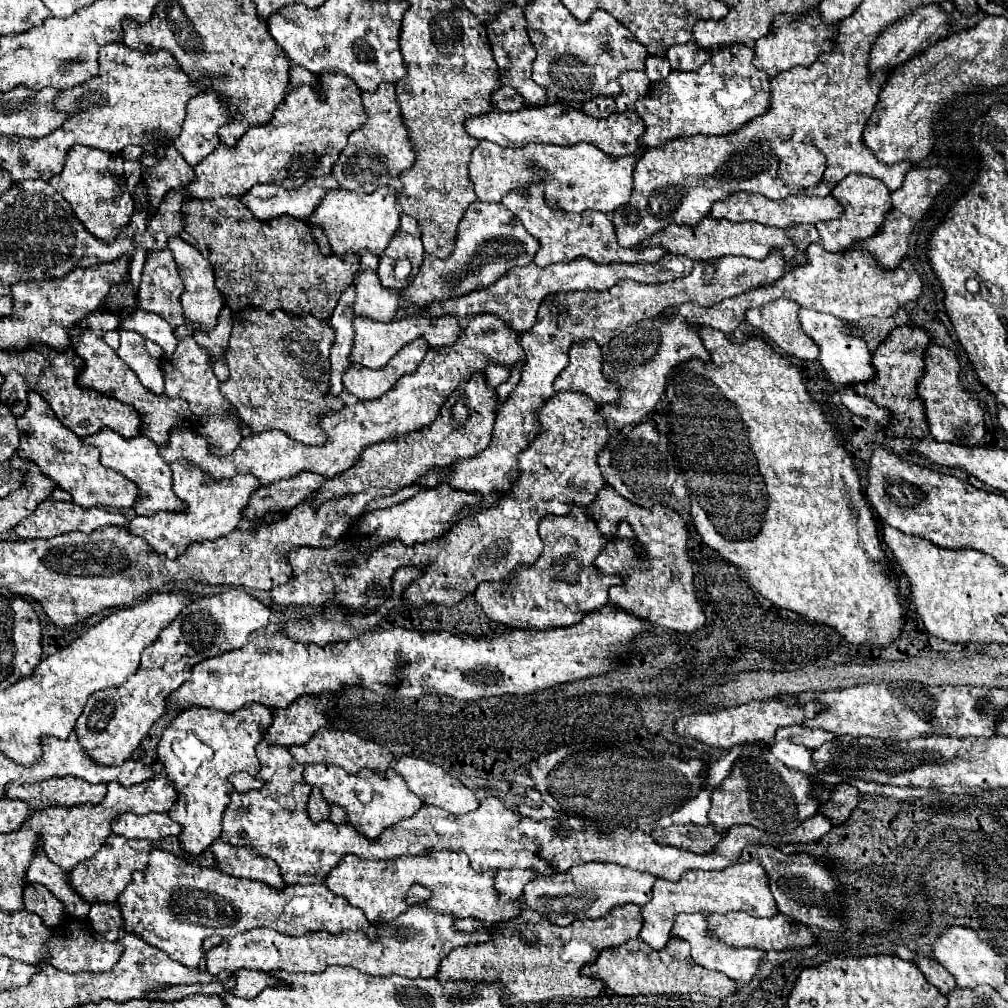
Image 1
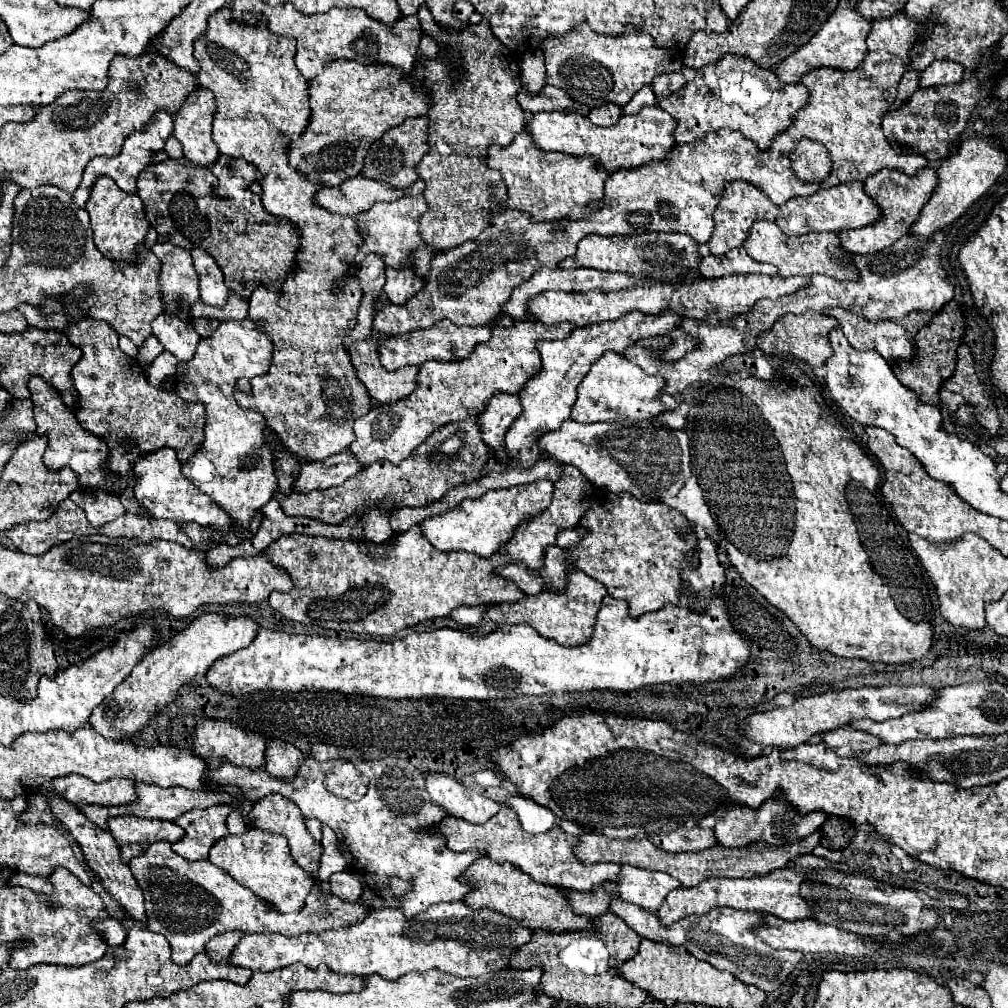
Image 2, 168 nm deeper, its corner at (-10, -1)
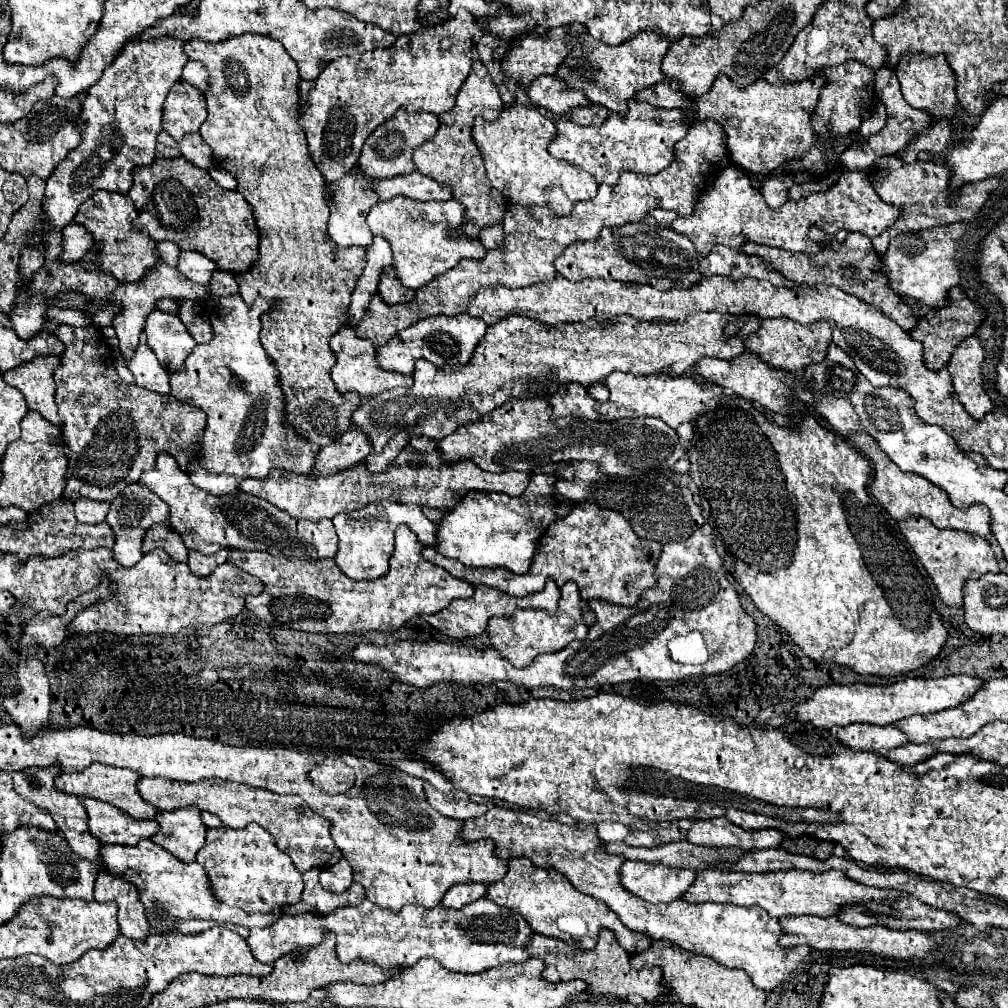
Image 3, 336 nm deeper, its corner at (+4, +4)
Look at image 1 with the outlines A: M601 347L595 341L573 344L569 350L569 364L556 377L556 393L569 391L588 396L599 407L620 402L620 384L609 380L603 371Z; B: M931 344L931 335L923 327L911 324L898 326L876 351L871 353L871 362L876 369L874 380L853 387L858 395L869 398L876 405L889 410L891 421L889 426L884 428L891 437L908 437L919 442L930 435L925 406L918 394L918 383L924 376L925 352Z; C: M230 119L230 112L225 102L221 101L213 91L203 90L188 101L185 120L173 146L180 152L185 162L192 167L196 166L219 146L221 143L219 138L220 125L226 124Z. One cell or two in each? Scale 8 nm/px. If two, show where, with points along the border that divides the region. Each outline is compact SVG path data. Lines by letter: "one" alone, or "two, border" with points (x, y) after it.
A: one
B: one
C: one

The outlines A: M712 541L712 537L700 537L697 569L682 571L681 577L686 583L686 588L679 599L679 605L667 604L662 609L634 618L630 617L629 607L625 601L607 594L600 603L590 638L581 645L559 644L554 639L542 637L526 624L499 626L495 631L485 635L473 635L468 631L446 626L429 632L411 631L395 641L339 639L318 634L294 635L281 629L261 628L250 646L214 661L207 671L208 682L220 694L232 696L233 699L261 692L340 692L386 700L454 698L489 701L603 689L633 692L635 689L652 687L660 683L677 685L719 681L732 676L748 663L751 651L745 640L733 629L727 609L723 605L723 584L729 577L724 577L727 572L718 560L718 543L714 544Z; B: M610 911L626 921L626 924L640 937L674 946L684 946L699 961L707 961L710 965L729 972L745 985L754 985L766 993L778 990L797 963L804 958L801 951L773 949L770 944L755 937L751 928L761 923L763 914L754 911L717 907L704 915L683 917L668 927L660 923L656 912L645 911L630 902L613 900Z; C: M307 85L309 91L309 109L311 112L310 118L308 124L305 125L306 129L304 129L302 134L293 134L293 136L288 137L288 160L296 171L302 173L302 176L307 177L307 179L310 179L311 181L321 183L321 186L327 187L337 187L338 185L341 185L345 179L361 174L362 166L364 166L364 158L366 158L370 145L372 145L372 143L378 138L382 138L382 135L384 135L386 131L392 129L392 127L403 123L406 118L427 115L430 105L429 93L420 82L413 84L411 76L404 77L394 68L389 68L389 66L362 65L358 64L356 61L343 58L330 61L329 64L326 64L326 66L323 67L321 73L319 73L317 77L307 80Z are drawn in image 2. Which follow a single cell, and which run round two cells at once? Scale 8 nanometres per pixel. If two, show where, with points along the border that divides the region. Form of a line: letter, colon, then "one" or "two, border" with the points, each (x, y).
A: one
B: one
C: one

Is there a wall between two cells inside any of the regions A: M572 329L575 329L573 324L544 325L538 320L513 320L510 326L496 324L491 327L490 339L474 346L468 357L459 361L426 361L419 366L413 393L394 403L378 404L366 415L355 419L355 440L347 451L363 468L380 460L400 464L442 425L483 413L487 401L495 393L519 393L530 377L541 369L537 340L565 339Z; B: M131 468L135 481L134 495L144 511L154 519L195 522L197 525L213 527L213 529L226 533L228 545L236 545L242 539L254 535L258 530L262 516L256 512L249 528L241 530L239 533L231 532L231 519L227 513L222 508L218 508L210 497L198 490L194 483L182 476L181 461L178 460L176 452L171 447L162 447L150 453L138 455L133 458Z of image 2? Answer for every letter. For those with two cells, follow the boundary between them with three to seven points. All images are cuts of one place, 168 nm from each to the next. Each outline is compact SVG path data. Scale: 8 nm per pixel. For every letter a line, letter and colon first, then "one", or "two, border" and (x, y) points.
A: one
B: one

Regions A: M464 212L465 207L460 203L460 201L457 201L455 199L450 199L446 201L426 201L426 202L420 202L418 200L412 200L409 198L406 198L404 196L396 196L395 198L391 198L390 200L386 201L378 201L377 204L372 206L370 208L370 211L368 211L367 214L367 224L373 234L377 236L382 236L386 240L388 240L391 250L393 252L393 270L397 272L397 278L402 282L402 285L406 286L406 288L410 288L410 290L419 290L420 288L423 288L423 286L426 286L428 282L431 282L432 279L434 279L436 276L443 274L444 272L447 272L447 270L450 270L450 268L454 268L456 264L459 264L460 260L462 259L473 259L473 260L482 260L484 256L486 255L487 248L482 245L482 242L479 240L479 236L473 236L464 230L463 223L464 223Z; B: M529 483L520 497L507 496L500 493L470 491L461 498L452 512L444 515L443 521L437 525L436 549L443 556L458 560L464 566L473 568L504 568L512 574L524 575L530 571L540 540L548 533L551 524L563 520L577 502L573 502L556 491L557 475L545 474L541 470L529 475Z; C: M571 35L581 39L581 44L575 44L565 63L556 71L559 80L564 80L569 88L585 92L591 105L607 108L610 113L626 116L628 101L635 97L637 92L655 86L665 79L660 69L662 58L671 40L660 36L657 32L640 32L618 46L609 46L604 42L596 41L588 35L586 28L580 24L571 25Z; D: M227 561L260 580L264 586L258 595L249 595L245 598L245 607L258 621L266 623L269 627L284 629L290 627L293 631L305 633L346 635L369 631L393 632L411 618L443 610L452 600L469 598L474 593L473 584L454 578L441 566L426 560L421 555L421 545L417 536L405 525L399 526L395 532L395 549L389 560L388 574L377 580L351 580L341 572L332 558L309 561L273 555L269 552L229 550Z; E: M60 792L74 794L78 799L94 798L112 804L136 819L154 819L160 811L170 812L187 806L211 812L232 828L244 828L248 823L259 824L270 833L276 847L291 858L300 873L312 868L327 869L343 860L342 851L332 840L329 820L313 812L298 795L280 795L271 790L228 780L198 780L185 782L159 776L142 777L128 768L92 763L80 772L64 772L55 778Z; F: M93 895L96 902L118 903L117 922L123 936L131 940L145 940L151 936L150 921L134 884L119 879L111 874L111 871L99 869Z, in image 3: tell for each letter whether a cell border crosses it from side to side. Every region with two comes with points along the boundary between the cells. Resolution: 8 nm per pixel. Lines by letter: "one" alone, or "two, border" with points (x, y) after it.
A: one
B: one
C: one
D: one
E: two, border (142, 777), (137, 782), (137, 790), (149, 803), (161, 810)
F: one

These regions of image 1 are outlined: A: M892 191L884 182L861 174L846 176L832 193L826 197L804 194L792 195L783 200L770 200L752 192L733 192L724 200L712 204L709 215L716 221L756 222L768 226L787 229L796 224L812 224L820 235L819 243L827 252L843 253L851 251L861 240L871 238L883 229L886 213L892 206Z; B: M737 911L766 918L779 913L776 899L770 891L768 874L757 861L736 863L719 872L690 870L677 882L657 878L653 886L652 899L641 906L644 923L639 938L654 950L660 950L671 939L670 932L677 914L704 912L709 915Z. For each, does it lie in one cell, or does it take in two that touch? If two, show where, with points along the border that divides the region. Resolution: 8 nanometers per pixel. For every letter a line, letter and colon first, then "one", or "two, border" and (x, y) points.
A: two, border (831, 195), (835, 197), (842, 207), (841, 213), (836, 218), (821, 220), (814, 224)
B: one

